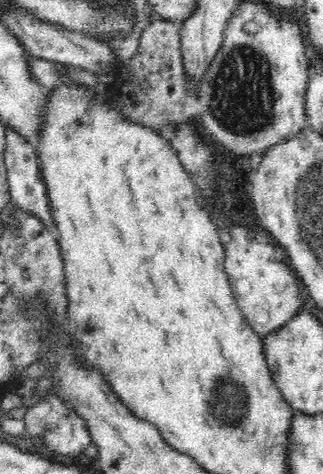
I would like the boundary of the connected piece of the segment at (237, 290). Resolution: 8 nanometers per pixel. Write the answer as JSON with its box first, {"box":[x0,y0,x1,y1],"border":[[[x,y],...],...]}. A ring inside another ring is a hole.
{"box":[223,226,302,337],"border":[[[232,226],[229,233],[231,239],[223,243],[225,273],[245,321],[256,334],[265,337],[290,321],[302,309],[296,274],[286,262],[279,262],[274,257],[275,243],[257,242],[252,230],[242,226]]]}

